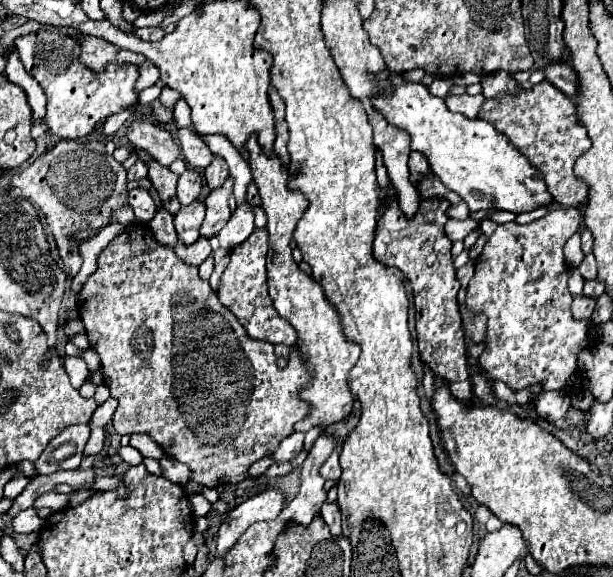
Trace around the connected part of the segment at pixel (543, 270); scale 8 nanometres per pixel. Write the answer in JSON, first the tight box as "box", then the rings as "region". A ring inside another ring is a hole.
{"box":[466,207,594,391],"region":[[[572,207],[572,209],[552,209],[544,217],[528,225],[518,225],[518,223],[498,225],[498,229],[488,239],[488,243],[484,245],[478,257],[476,273],[468,285],[468,295],[466,295],[466,305],[470,311],[478,315],[480,313],[488,315],[488,333],[484,339],[486,349],[478,361],[492,379],[504,381],[514,391],[524,389],[532,383],[542,383],[544,391],[570,389],[566,381],[568,381],[568,375],[578,371],[576,355],[582,349],[594,345],[594,341],[588,337],[590,323],[572,319],[572,313],[570,313],[572,295],[568,291],[568,265],[562,255],[564,243],[578,231],[580,221],[582,221],[580,209]],[[536,293],[552,293],[552,301],[546,301]]]}

